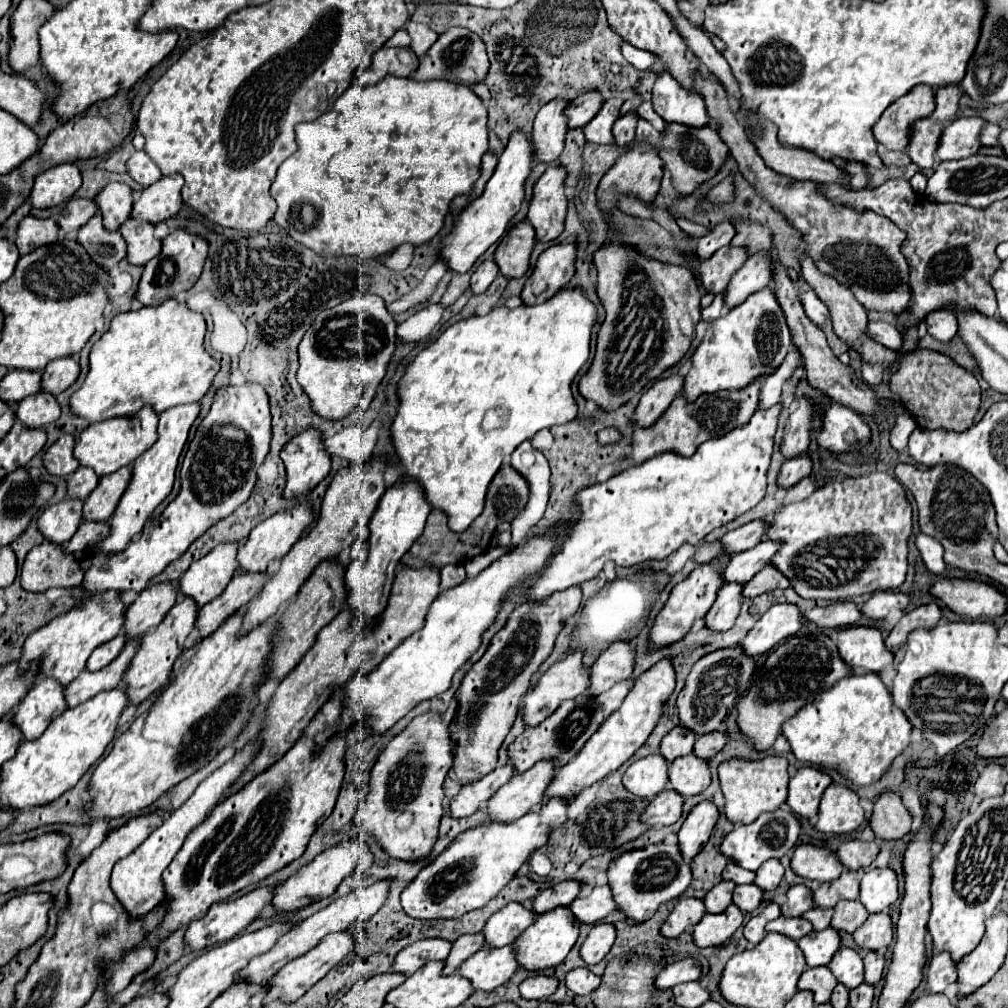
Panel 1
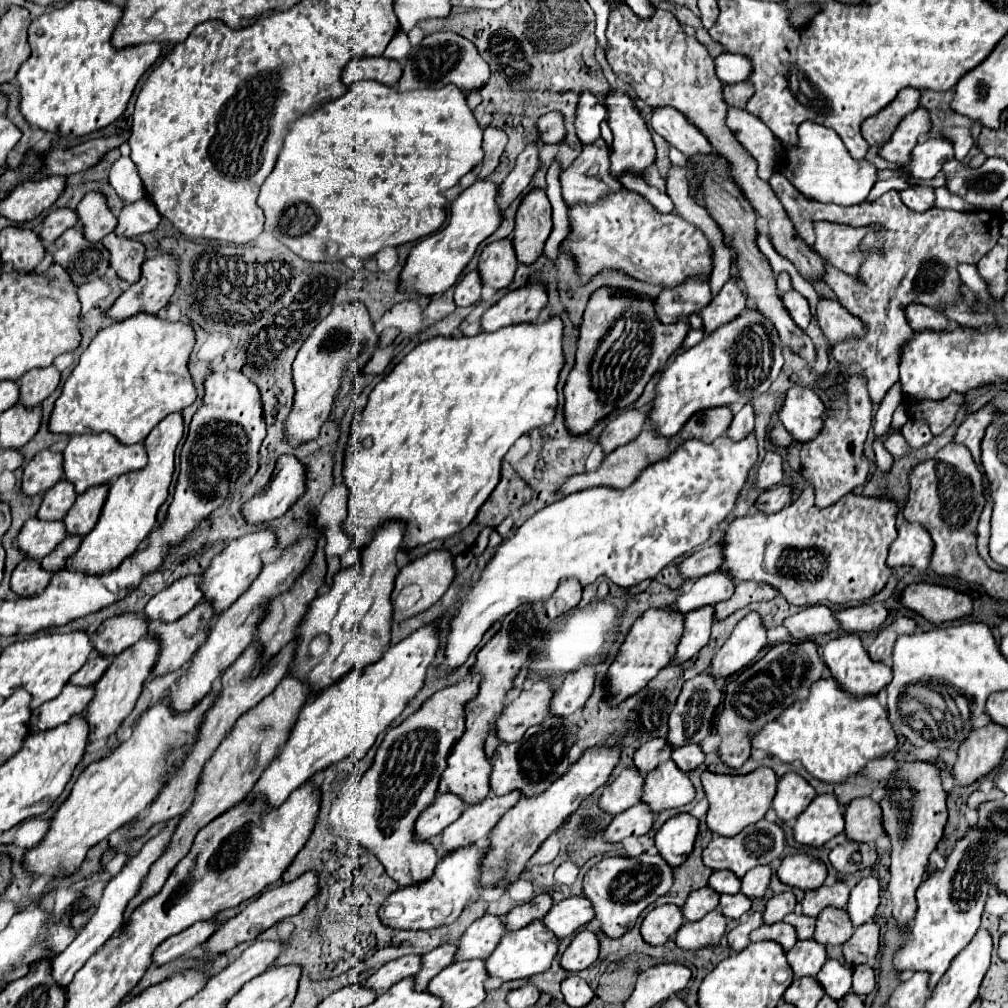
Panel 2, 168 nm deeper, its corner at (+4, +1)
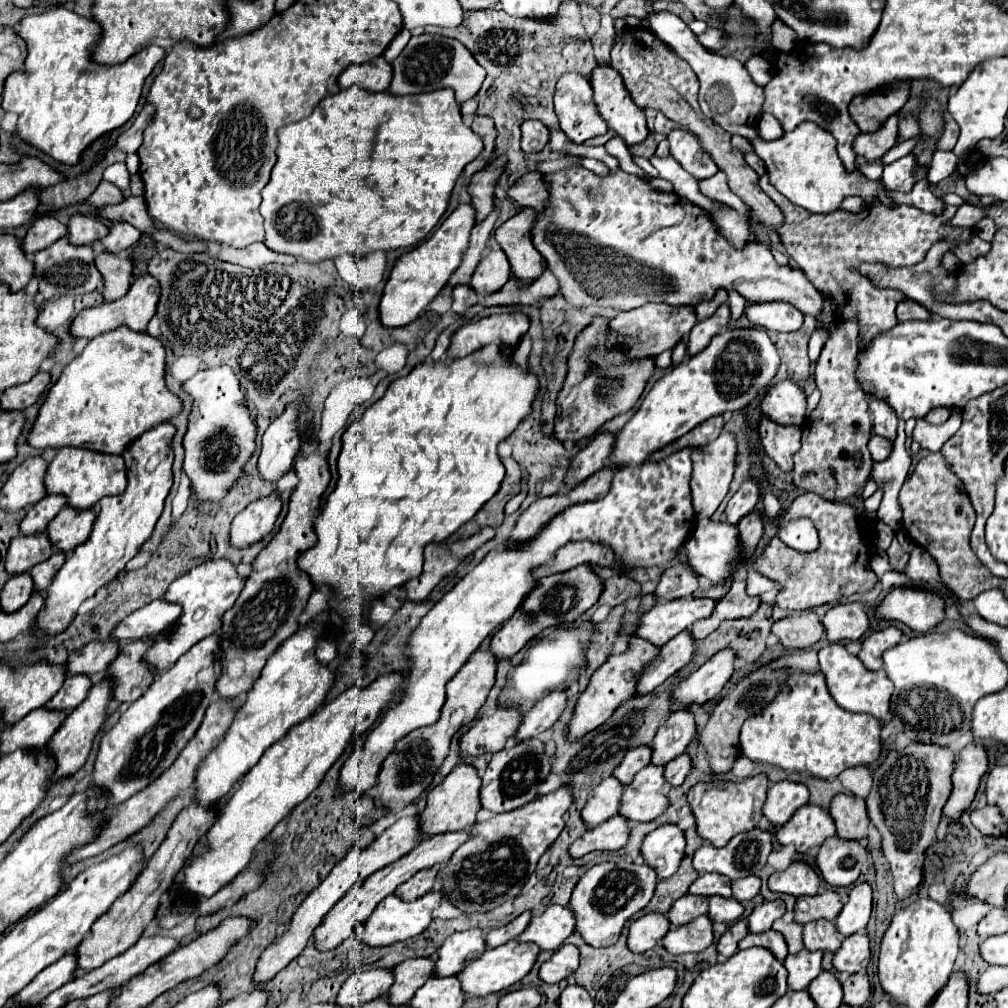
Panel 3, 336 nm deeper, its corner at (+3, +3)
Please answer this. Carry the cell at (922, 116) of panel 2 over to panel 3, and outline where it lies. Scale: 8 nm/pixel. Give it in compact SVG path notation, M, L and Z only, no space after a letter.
M891 116L883 128L879 128L877 132L869 132L869 134L859 134L855 140L855 152L859 156L865 156L867 160L879 160L887 154L887 150L891 150L897 144L897 136L899 136L899 118Z

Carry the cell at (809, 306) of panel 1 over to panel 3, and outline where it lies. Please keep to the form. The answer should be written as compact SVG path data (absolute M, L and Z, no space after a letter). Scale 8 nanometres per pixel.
M787 302L751 304L745 312L747 312L747 318L751 320L751 324L761 326L765 330L793 332L803 326L803 312Z

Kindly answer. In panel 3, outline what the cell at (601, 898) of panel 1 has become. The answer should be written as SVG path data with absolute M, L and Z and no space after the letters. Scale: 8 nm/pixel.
M551 904L543 914L531 918L519 940L535 942L541 950L557 950L565 942L565 938L575 932L575 924L575 912L569 906Z

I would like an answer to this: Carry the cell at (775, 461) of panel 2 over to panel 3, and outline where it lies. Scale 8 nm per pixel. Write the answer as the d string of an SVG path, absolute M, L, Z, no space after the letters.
M749 478L747 482L741 484L741 488L737 490L737 494L729 500L727 504L727 518L725 522L729 524L737 524L745 514L749 514L751 510L755 510L755 506L761 502L761 486L757 478Z

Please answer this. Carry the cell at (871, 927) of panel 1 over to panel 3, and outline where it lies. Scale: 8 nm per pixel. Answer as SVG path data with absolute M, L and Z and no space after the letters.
M857 932L857 934L851 934L849 938L843 940L841 948L833 956L833 966L839 972L855 974L855 972L865 970L869 960L871 960L869 936L865 932Z

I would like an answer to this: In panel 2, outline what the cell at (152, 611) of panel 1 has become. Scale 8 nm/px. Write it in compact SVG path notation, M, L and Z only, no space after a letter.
M124 614L118 618L108 618L92 636L94 652L104 658L118 656L122 650L138 642L138 638L146 636L146 628L148 622L144 620L144 616Z

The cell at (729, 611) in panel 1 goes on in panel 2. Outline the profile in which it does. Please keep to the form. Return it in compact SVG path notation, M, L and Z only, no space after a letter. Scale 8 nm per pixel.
M704 606L700 610L694 610L684 616L684 632L678 642L676 654L672 658L674 664L682 664L690 660L698 650L706 646L710 640L710 628L714 624L714 610L712 606Z

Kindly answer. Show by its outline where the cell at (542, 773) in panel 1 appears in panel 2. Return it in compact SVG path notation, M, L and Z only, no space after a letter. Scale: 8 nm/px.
M518 792L506 796L486 796L476 806L470 806L462 816L442 830L444 852L454 852L462 846L470 846L488 836L498 820L520 800Z

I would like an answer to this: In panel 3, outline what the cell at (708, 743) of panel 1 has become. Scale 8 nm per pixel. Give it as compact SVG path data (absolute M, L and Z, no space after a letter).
M681 754L681 756L677 756L675 760L671 760L665 766L665 776L667 776L667 782L671 786L683 784L683 780L687 778L689 772L691 772L691 758L689 758L689 754Z

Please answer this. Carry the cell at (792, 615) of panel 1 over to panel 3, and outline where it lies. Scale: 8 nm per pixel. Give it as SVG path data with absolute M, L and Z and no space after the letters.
M723 648L711 656L697 672L681 682L673 692L677 706L693 706L713 700L735 672L737 654L733 648Z

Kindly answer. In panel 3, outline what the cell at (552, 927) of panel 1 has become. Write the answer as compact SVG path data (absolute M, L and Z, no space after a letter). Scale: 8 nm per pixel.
M517 938L497 946L497 948L489 948L483 952L483 956L479 956L475 962L469 964L469 968L459 972L459 980L463 984L463 990L471 996L485 996L491 992L501 992L507 990L511 984L519 982L523 976L527 976L539 956L541 948L533 942L521 942Z

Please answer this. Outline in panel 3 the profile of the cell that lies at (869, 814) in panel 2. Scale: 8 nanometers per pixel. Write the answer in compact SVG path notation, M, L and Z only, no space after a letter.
M837 794L829 806L829 812L835 820L837 826L837 836L847 838L847 840L863 840L867 838L867 826L869 816L865 808L865 800L857 796L847 796L847 794Z

